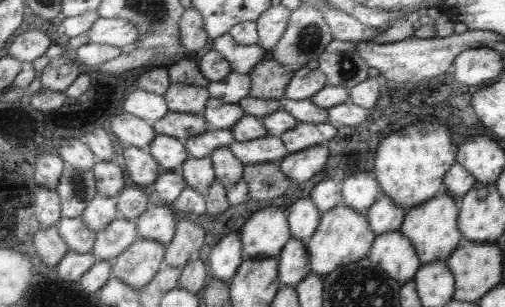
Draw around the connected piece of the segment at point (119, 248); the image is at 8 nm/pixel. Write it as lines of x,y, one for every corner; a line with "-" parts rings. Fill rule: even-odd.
116,217
105,229
95,233
91,253
96,261
112,261
138,236
135,220

